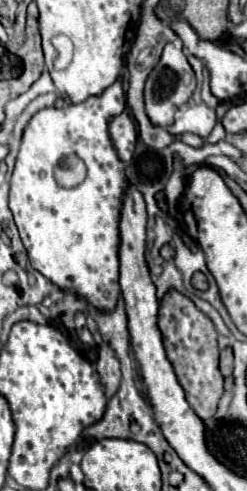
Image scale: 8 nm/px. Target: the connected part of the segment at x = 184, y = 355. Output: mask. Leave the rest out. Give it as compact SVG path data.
M171 289L163 295L159 303L159 329L163 331L163 345L167 359L175 367L179 385L185 389L191 409L209 421L217 413L219 399L223 395L223 375L219 371L219 349L217 349L217 329L213 321L195 307L195 303L183 293Z

